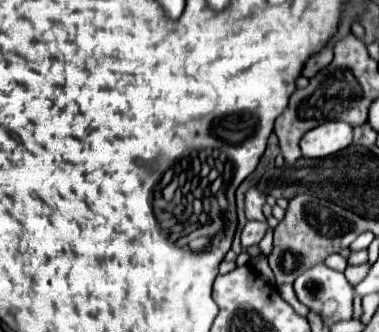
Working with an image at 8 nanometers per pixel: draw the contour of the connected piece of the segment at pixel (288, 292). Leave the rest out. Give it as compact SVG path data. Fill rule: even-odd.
M286 284L286 286L278 286L278 294L282 294L282 298L294 306L294 310L298 310L298 314L308 314L308 308L296 298L296 292L294 292L294 286L292 284Z

